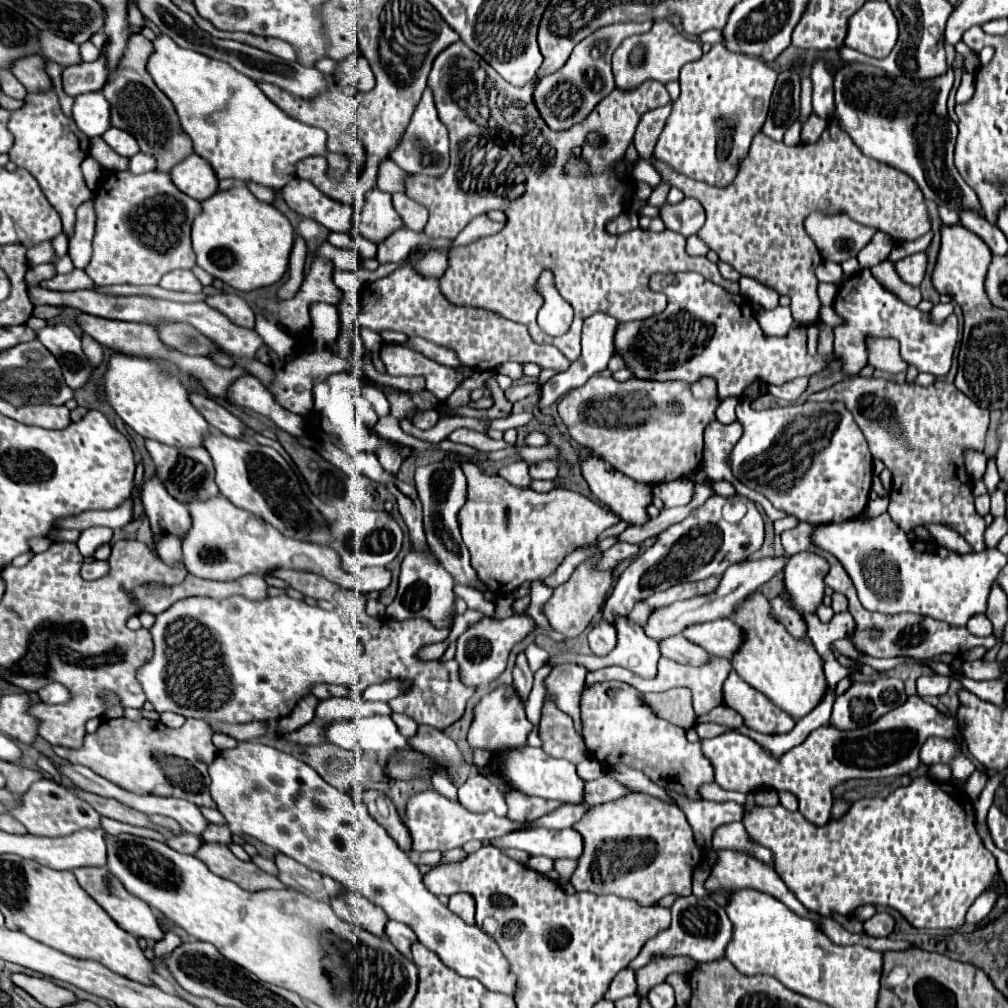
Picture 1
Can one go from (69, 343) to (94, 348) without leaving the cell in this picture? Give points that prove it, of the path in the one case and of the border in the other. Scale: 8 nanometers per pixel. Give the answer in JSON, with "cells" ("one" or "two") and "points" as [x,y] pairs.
{"cells":"two","points":[[81,336],[81,348],[84,350],[84,353],[86,354],[86,357],[88,358],[90,365],[93,367],[93,370]]}

